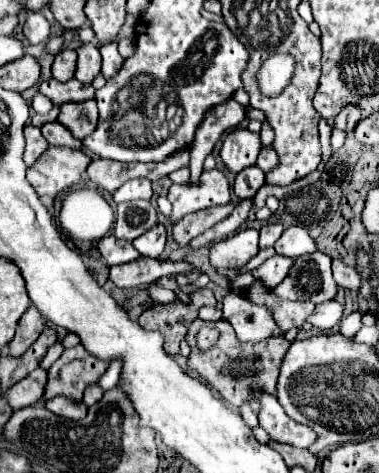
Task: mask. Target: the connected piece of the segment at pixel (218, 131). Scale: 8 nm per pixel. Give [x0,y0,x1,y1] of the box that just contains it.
[190,98,246,184]

